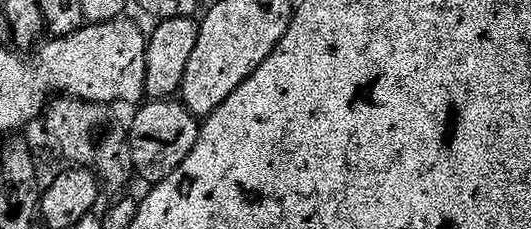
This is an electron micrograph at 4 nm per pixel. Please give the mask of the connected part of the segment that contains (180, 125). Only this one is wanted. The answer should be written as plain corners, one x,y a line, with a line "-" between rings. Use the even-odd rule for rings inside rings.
174,99
155,100
143,104
131,114
127,142
130,145
132,163
137,174
148,169
161,169
167,175
172,173
188,157
197,145
202,128
199,118
183,102

